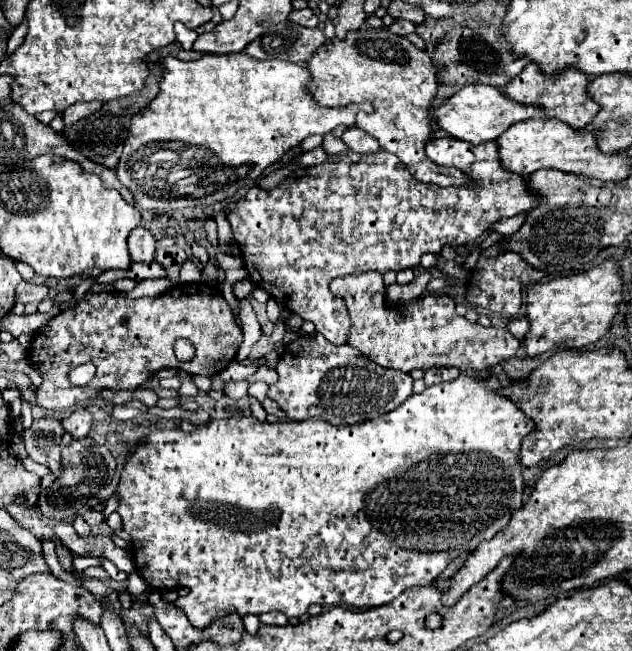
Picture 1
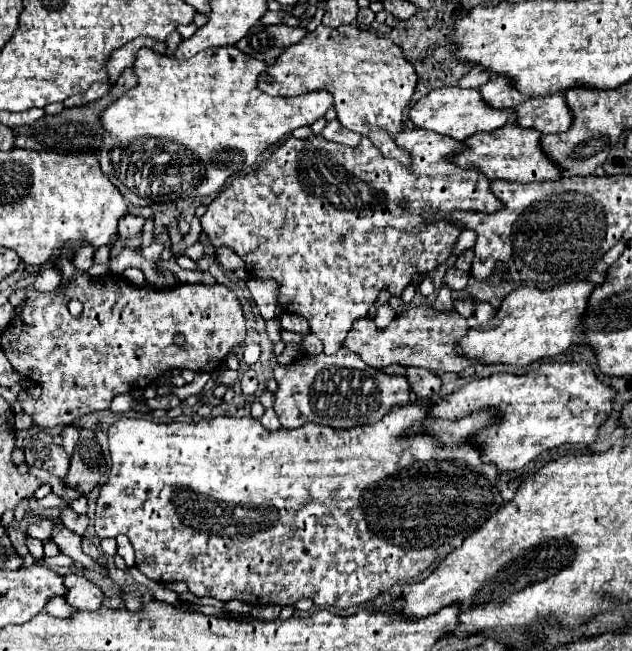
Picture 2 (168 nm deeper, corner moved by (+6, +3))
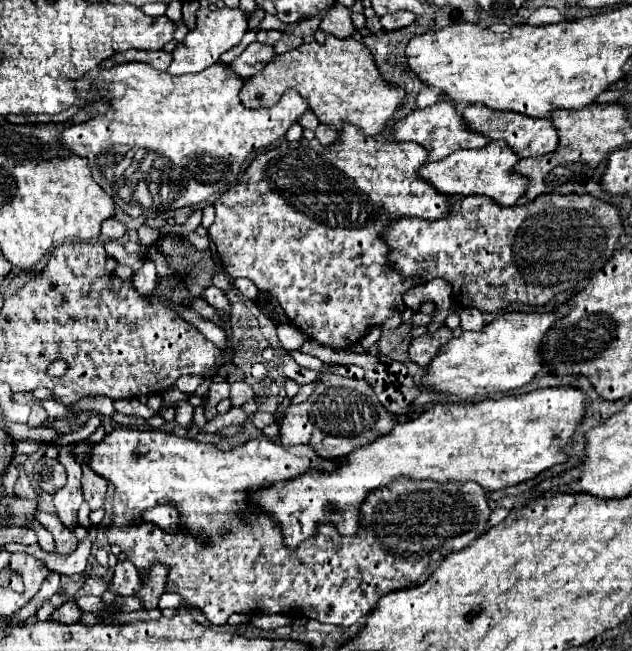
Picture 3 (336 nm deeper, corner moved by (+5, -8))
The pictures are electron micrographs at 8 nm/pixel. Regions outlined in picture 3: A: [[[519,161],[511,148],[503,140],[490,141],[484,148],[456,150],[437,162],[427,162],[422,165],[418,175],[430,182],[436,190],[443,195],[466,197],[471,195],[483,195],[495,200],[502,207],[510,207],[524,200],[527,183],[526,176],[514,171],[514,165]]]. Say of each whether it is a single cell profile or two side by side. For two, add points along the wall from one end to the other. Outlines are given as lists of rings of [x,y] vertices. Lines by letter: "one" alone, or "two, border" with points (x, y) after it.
A: one

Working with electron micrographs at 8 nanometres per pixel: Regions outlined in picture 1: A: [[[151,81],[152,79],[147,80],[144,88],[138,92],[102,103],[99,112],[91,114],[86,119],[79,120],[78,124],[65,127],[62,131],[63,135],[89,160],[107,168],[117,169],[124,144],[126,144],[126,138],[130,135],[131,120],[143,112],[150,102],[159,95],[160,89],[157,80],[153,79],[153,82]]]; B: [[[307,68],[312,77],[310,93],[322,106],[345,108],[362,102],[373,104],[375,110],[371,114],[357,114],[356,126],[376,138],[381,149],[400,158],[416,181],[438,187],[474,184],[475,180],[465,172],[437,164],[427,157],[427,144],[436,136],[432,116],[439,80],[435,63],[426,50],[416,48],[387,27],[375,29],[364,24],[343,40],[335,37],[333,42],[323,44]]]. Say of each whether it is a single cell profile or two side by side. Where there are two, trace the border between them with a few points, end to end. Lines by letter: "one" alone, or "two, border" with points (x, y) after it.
A: one
B: one

